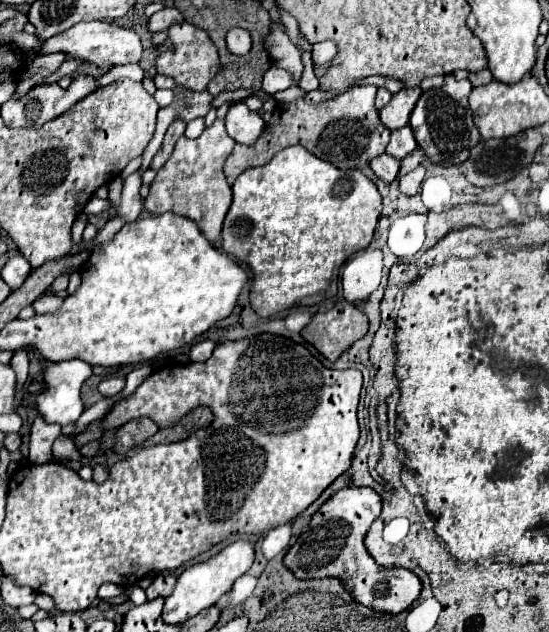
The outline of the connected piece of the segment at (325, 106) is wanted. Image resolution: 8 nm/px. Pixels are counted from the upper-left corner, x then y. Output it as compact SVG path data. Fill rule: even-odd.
M355 85L343 95L329 101L321 101L317 105L309 105L303 99L291 103L277 103L273 119L265 125L265 131L259 141L251 147L235 145L233 153L225 163L227 183L231 185L249 167L269 163L277 151L291 145L303 145L313 155L333 163L339 169L357 169L357 163L367 165L373 157L383 155L389 143L389 129L381 123L379 111L373 105L375 93L375 85Z

